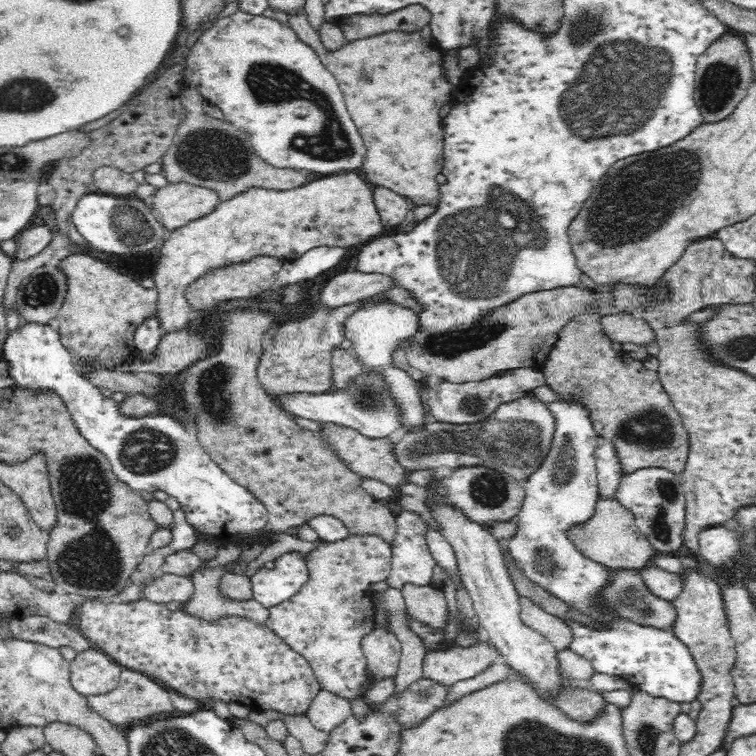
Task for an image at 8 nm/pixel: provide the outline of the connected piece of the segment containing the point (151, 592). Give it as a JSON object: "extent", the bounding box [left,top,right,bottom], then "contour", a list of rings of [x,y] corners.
{"extent":[140,573,194,604],"contour":[[[164,573],[149,582],[140,593],[140,599],[152,604],[185,603],[194,594],[194,584],[190,578]]]}

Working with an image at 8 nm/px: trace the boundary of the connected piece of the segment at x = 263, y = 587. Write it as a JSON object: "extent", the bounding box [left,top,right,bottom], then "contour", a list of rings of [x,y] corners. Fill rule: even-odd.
{"extent":[252,552,312,608],"contour":[[[288,552],[275,560],[275,568],[260,568],[252,578],[254,599],[264,608],[278,607],[302,591],[312,580],[300,553]]]}

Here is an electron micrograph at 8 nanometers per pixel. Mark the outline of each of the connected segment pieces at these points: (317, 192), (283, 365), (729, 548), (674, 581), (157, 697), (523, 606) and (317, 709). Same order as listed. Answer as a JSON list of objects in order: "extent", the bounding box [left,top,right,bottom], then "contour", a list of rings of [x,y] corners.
[{"extent":[153,172,383,332],"contour":[[[354,172],[318,179],[316,177],[302,186],[284,191],[254,187],[239,192],[225,201],[221,200],[214,212],[174,229],[168,240],[162,244],[162,248],[157,249],[160,254],[158,254],[156,274],[153,276],[159,294],[159,319],[163,322],[165,330],[172,332],[194,316],[186,306],[180,305],[179,298],[187,284],[206,276],[209,271],[231,267],[234,264],[246,264],[262,256],[269,256],[282,262],[298,260],[313,248],[350,247],[358,242],[366,242],[380,236],[383,224],[376,208],[374,187],[372,183],[366,182],[362,175]]]},{"extent":[256,304,354,394],"contour":[[[348,304],[328,313],[316,311],[301,320],[285,320],[277,324],[268,333],[263,351],[258,354],[256,377],[264,390],[268,394],[326,393],[332,386],[333,354],[343,347],[342,322],[352,310],[354,306]]]},{"extent":[696,526,741,566],"contour":[[[707,526],[696,535],[700,554],[713,566],[724,566],[734,559],[741,559],[736,535],[724,526]]]},{"extent":[637,566,682,602],"contour":[[[652,566],[640,568],[637,573],[642,585],[658,600],[670,602],[682,589],[680,577],[676,573]]]},{"extent":[88,667,176,727],"contour":[[[128,667],[122,671],[120,682],[112,692],[88,696],[88,699],[91,700],[92,707],[116,727],[150,720],[158,714],[176,713],[168,697],[168,691],[160,686],[160,679],[152,680],[152,675]]]},{"extent":[519,597,571,651],"contour":[[[526,597],[519,598],[519,617],[522,624],[539,634],[556,651],[567,648],[571,640],[569,628],[556,615],[546,613],[544,609]]]},{"extent":[305,689,352,733],"contour":[[[320,689],[312,699],[305,716],[320,732],[329,733],[352,711],[351,700],[338,693]]]}]

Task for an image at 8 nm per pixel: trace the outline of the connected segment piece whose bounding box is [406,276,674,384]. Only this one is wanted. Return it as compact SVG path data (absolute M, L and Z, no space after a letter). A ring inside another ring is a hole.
M666 276L656 283L602 283L596 286L567 284L541 291L527 292L514 300L500 304L480 320L454 328L443 334L430 334L423 330L415 337L415 346L406 353L408 363L419 369L425 377L436 376L452 383L487 380L503 371L518 368L541 369L560 341L560 334L573 321L591 315L604 319L608 316L631 315L636 310L654 309L669 304L674 298L674 287Z

